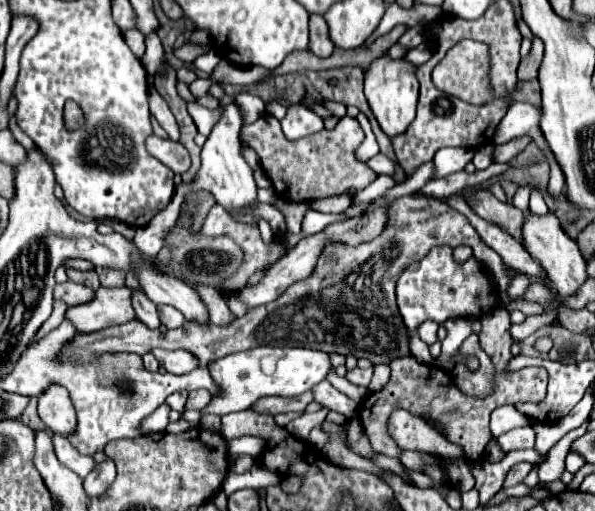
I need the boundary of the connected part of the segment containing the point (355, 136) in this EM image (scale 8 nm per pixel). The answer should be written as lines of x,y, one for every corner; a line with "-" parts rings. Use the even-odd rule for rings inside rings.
263,114
253,124
245,124
239,136
259,154
267,178
273,182
277,196
283,200
301,202
339,194
351,194
351,198
355,198
377,178
377,174
365,162
355,158
355,150
363,142
365,134
357,118
351,116
341,118
333,130
321,130
291,142
283,136
279,120
275,120
271,114

